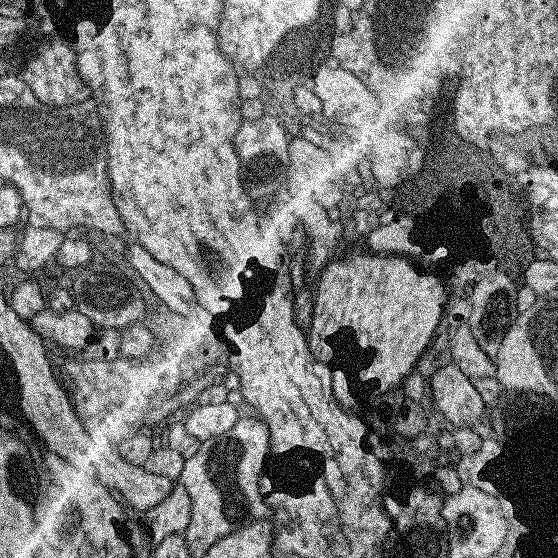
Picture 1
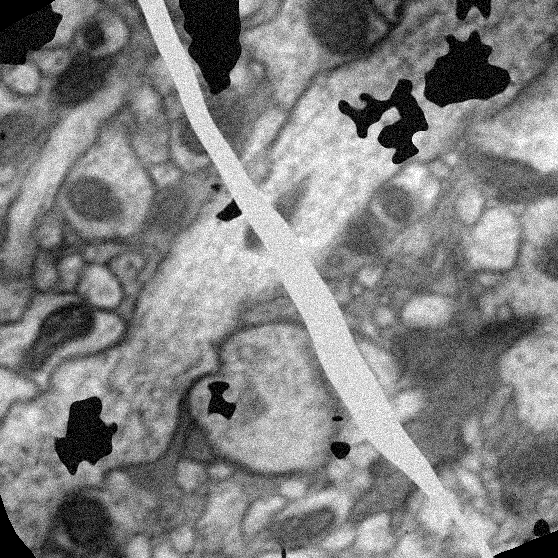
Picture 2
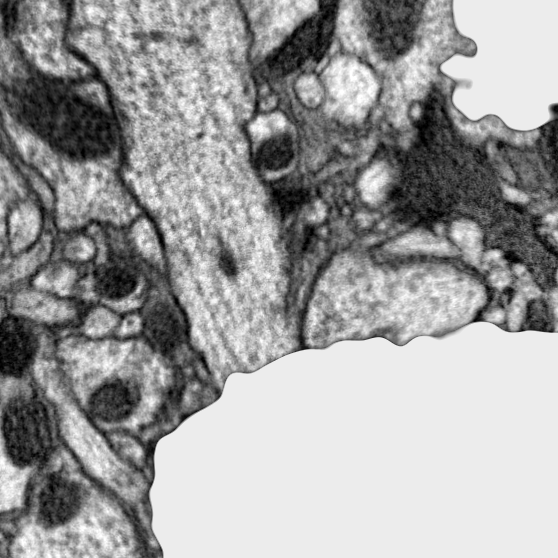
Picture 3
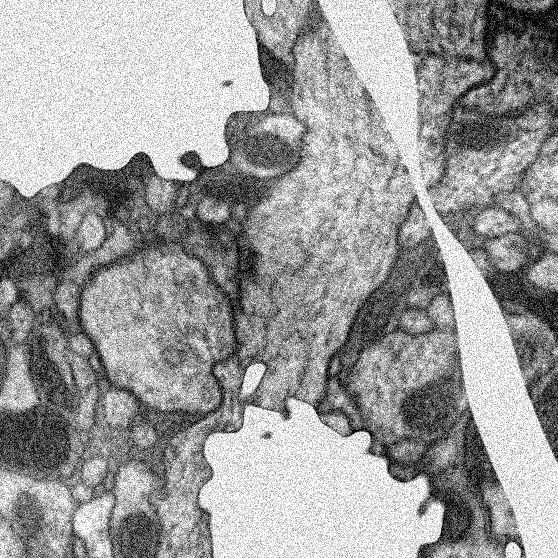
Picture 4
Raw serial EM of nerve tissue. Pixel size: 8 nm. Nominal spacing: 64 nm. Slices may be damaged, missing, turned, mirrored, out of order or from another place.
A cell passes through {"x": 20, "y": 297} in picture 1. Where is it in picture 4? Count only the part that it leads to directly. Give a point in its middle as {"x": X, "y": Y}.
{"x": 504, "y": 254}

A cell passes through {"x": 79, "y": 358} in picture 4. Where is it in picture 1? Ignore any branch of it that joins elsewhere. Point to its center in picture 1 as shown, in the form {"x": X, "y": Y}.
{"x": 472, "y": 363}

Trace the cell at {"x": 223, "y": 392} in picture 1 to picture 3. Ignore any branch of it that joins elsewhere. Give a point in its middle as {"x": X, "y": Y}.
{"x": 188, "y": 400}

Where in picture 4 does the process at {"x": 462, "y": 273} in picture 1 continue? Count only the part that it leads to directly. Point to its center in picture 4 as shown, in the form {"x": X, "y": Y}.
{"x": 65, "y": 295}

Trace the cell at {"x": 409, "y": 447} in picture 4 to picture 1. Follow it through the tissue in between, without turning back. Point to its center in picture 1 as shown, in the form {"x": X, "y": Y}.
{"x": 138, "y": 449}

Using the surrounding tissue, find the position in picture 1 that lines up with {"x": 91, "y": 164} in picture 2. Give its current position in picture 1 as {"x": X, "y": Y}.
{"x": 86, "y": 407}

